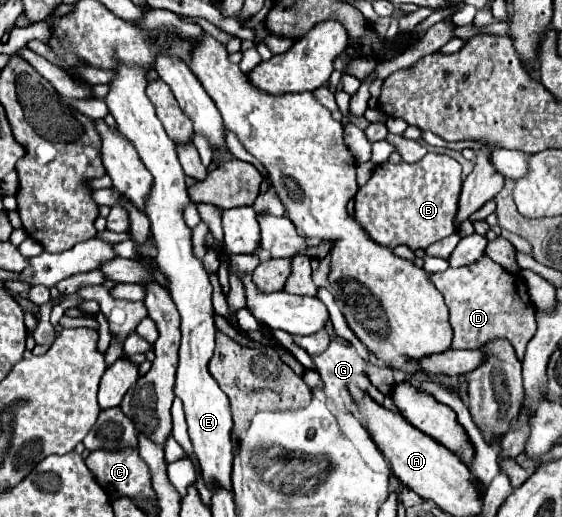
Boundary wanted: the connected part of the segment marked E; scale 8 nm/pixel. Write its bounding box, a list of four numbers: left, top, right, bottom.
[106,65,232,491]

